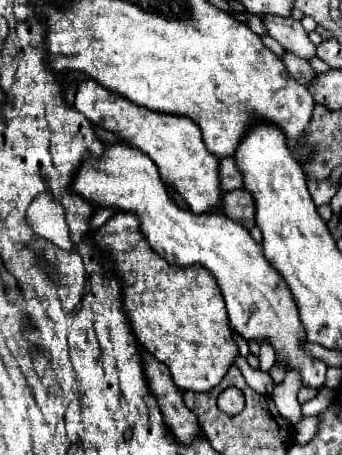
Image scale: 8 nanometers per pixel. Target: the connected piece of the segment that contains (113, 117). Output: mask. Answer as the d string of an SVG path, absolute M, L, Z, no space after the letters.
M84 80L76 90L76 110L82 112L92 124L114 132L120 140L140 148L158 166L162 182L172 188L194 214L204 214L220 206L222 190L218 184L218 156L206 150L200 128L190 120L174 114L160 114L106 90L96 80Z

